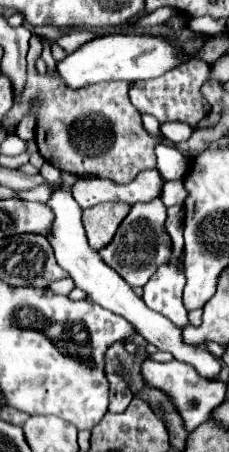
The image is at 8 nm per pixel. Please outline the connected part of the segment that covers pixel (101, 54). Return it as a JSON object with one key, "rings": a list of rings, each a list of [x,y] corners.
{"rings":[[[104,35],[80,45],[74,53],[58,61],[58,73],[72,89],[80,89],[88,83],[102,81],[146,81],[164,75],[166,71],[180,65],[176,53],[178,47],[172,47],[164,37],[150,35]]]}

